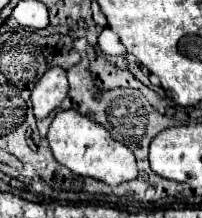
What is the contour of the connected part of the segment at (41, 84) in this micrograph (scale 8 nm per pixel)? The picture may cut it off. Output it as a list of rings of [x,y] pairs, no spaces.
[[[50,68],[34,86],[32,90],[32,106],[34,106],[34,116],[44,118],[52,110],[56,110],[62,100],[68,94],[68,80],[66,80],[66,70],[62,68]]]

